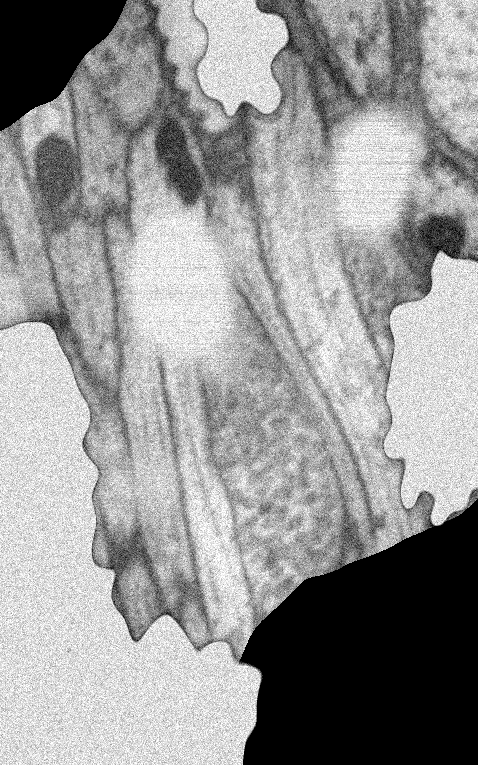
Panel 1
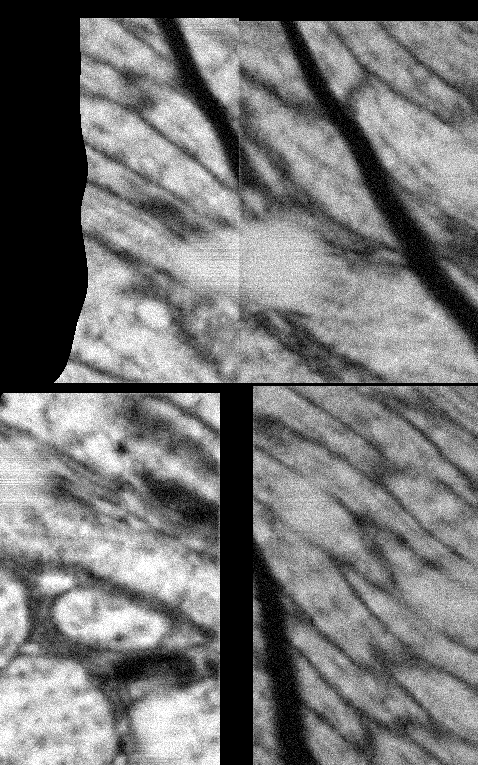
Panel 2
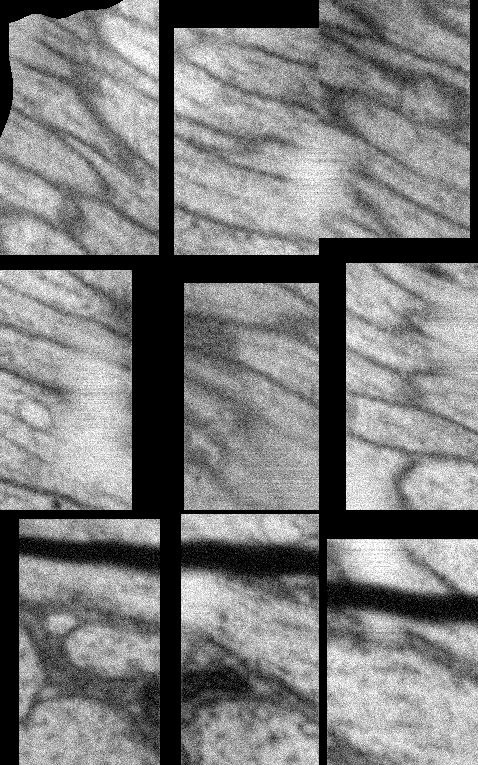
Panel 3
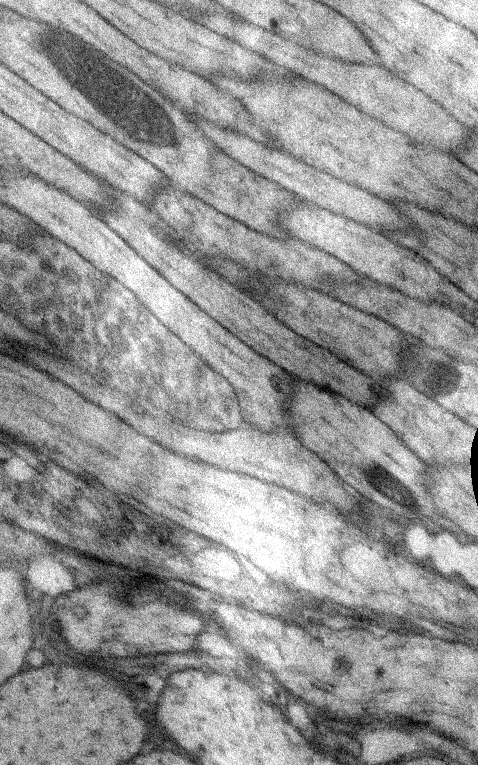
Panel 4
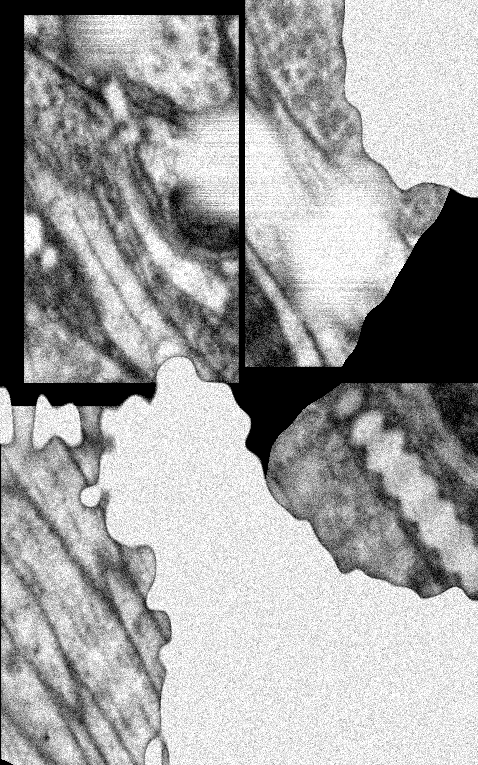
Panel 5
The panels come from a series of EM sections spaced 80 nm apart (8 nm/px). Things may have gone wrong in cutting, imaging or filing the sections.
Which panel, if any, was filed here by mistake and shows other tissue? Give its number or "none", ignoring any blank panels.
none

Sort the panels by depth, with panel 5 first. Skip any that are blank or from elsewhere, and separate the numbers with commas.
5, 1, 4, 2, 3

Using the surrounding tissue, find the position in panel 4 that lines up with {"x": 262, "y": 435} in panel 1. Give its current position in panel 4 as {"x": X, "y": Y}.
{"x": 114, "y": 333}

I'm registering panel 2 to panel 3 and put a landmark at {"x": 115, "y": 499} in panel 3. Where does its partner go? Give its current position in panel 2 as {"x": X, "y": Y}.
{"x": 185, "y": 405}

